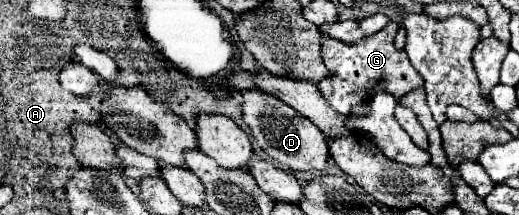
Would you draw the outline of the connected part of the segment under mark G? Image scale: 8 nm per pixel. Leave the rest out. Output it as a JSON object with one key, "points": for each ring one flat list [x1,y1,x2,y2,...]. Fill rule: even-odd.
{"points":[[388,22,378,34,372,34,356,44,346,44,330,36,322,36,322,60,330,72,330,80,318,82,318,88,338,114,348,116,356,104,370,100,378,92,388,92,396,100,400,100,402,94,424,86,424,80,420,78,420,74,416,74,416,70,412,70,404,50,394,48,396,30,398,24]]}

